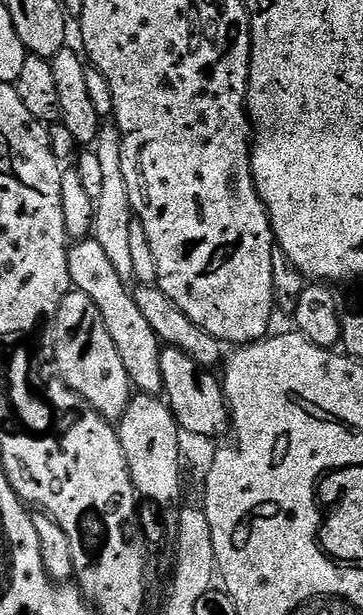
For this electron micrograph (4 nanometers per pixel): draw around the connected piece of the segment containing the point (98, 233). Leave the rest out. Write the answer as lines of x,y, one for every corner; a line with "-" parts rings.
108,125
100,130
98,140
93,147
101,161
101,197
95,200
93,238
97,241
97,245
101,245
101,249
105,249
106,255
109,256
109,262
113,265
113,269
117,269
119,276
131,281
135,279
129,238
133,212
129,201
129,189
125,186
125,173
121,169
122,144
123,136
119,134
118,127

